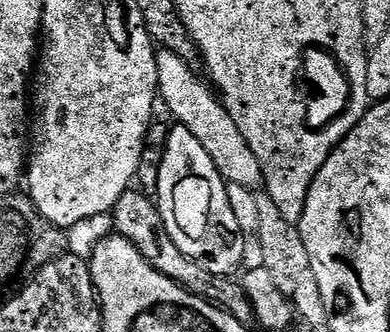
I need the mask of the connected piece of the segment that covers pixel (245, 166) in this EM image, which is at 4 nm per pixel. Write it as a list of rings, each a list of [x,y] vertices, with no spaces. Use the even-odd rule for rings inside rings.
[[[160,49],[156,53],[157,80],[159,81],[158,97],[167,105],[169,113],[175,117],[174,121],[180,126],[185,126],[201,140],[201,148],[209,152],[213,164],[218,168],[225,182],[243,184],[251,189],[258,189],[263,183],[263,166],[257,160],[256,154],[249,148],[245,136],[234,124],[228,110],[223,107],[222,101],[208,86],[202,77],[194,74],[192,63],[186,62],[181,56],[173,52]]]

